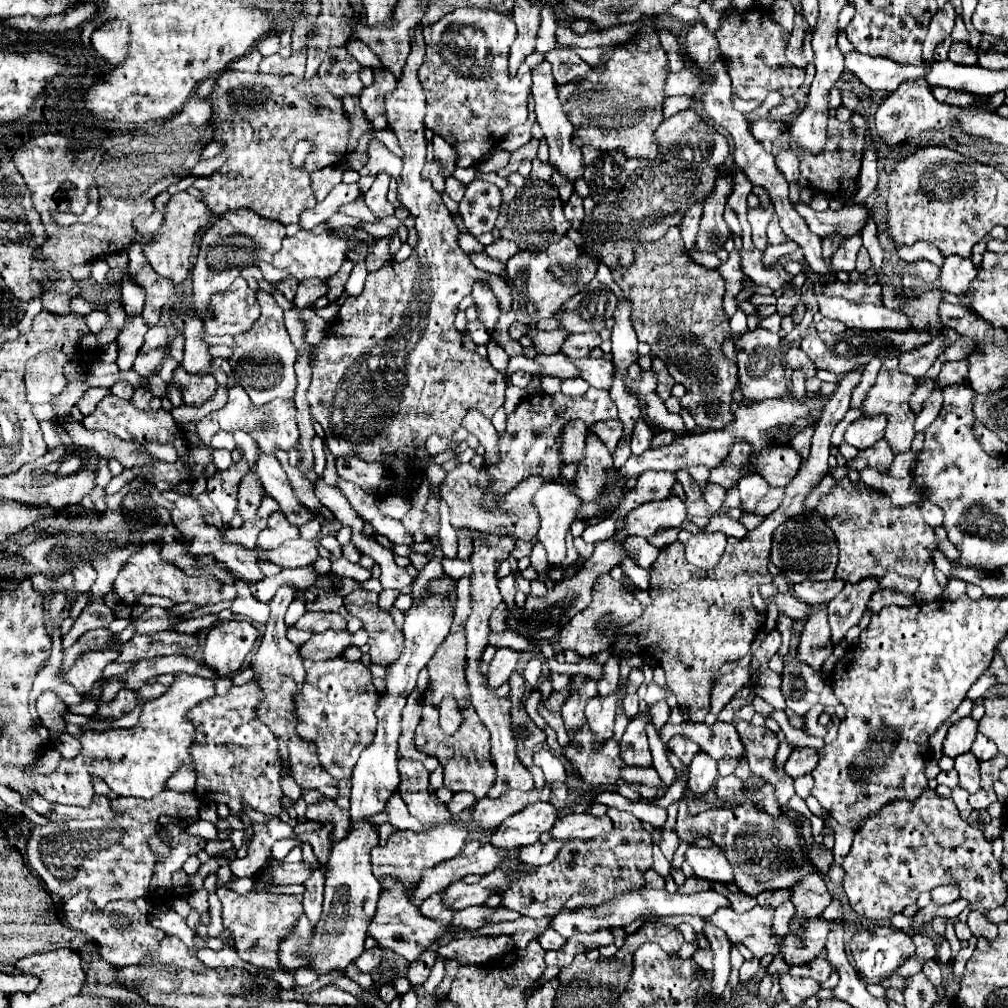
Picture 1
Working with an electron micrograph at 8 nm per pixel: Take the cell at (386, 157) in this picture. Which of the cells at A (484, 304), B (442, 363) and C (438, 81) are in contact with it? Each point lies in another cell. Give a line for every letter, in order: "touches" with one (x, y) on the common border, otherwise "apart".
A: apart
B: touches (401, 169)
C: apart

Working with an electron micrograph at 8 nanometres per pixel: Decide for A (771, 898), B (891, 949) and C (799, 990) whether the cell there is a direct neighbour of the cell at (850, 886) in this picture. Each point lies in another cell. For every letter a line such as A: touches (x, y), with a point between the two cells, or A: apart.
A: apart
B: touches (879, 924)
C: apart

